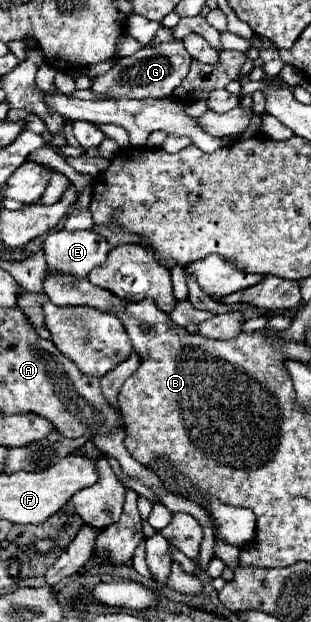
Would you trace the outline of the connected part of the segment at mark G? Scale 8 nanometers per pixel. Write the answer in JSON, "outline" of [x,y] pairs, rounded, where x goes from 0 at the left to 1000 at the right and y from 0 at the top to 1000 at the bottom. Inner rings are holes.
{"outline":[[[582,64],[524,68],[498,77],[453,77],[428,90],[383,93],[383,100],[331,122],[312,122],[293,135],[305,151],[338,151],[344,158],[531,158],[543,154],[582,129],[608,116],[608,103],[621,93],[595,87],[595,74]]]}

